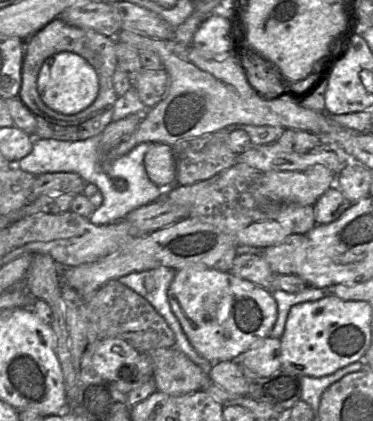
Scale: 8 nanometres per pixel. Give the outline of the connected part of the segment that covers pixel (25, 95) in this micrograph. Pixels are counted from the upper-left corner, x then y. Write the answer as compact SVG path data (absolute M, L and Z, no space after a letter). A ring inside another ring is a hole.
M60 17L53 19L45 27L32 35L31 38L21 39L21 44L23 48L23 61L21 70L21 87L17 97L23 103L26 103L30 109L38 111L38 105L33 100L33 97L42 102L37 90L37 79L41 66L47 58L57 53L72 52L81 56L95 69L100 81L101 63L97 54L90 47L85 30L66 23Z

